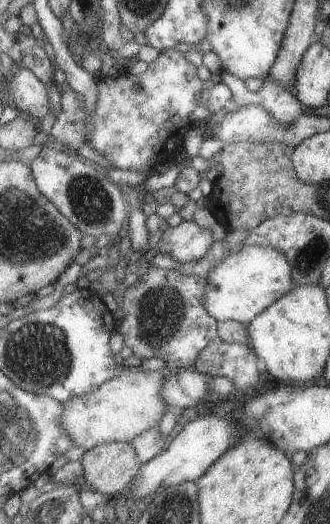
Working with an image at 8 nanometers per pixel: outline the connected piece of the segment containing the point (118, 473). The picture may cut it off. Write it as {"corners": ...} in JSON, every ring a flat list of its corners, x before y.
{"corners":[[101,444,83,456,81,486,113,498,139,478,139,456,133,444]]}

